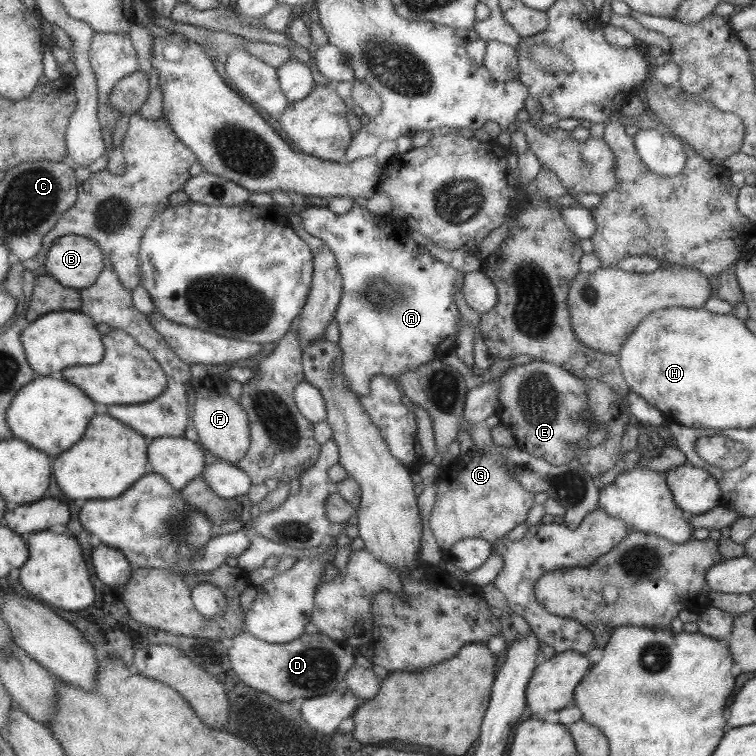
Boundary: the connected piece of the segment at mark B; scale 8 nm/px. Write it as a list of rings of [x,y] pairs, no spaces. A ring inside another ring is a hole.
[[[77,235],[59,236],[47,248],[43,266],[66,288],[81,290],[95,282],[103,270],[103,253],[91,239]]]

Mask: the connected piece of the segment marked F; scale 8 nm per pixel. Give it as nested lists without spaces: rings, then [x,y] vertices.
[[[210,368],[207,375],[200,379],[191,378],[190,386],[194,390],[192,425],[196,430],[199,444],[205,452],[217,456],[219,460],[231,464],[245,456],[249,448],[249,423],[245,411],[235,399],[227,395],[226,380],[219,370]]]

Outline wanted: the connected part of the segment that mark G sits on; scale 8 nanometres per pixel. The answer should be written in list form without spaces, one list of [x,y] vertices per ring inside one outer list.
[[[478,451],[469,456],[458,455],[441,468],[436,485],[429,529],[442,551],[463,538],[482,538],[493,544],[515,526],[525,523],[527,513],[534,505],[534,493],[523,491],[517,480],[507,472],[499,454]]]

